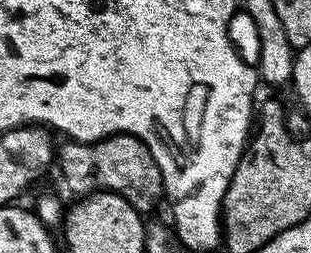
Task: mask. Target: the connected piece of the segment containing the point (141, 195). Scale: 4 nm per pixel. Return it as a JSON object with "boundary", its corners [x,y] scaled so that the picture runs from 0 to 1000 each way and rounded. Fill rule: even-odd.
{"boundary":[[[379,530],[312,553],[302,569],[222,553],[199,585],[193,573],[177,632],[186,652],[196,644],[196,696],[248,783],[302,759],[367,759],[408,783],[441,838],[476,846],[531,775],[524,688],[486,593],[444,538]]]}

